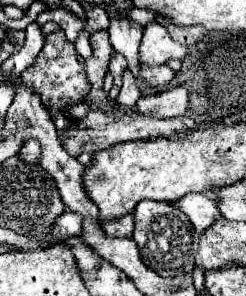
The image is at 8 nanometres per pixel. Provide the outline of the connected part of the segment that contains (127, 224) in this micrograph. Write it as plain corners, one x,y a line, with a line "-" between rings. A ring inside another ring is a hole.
128,214
128,216
122,216
120,220
112,220
112,222
104,222
102,224
104,232
108,236
122,236
122,238
130,238
132,236
132,230
134,230
134,216

